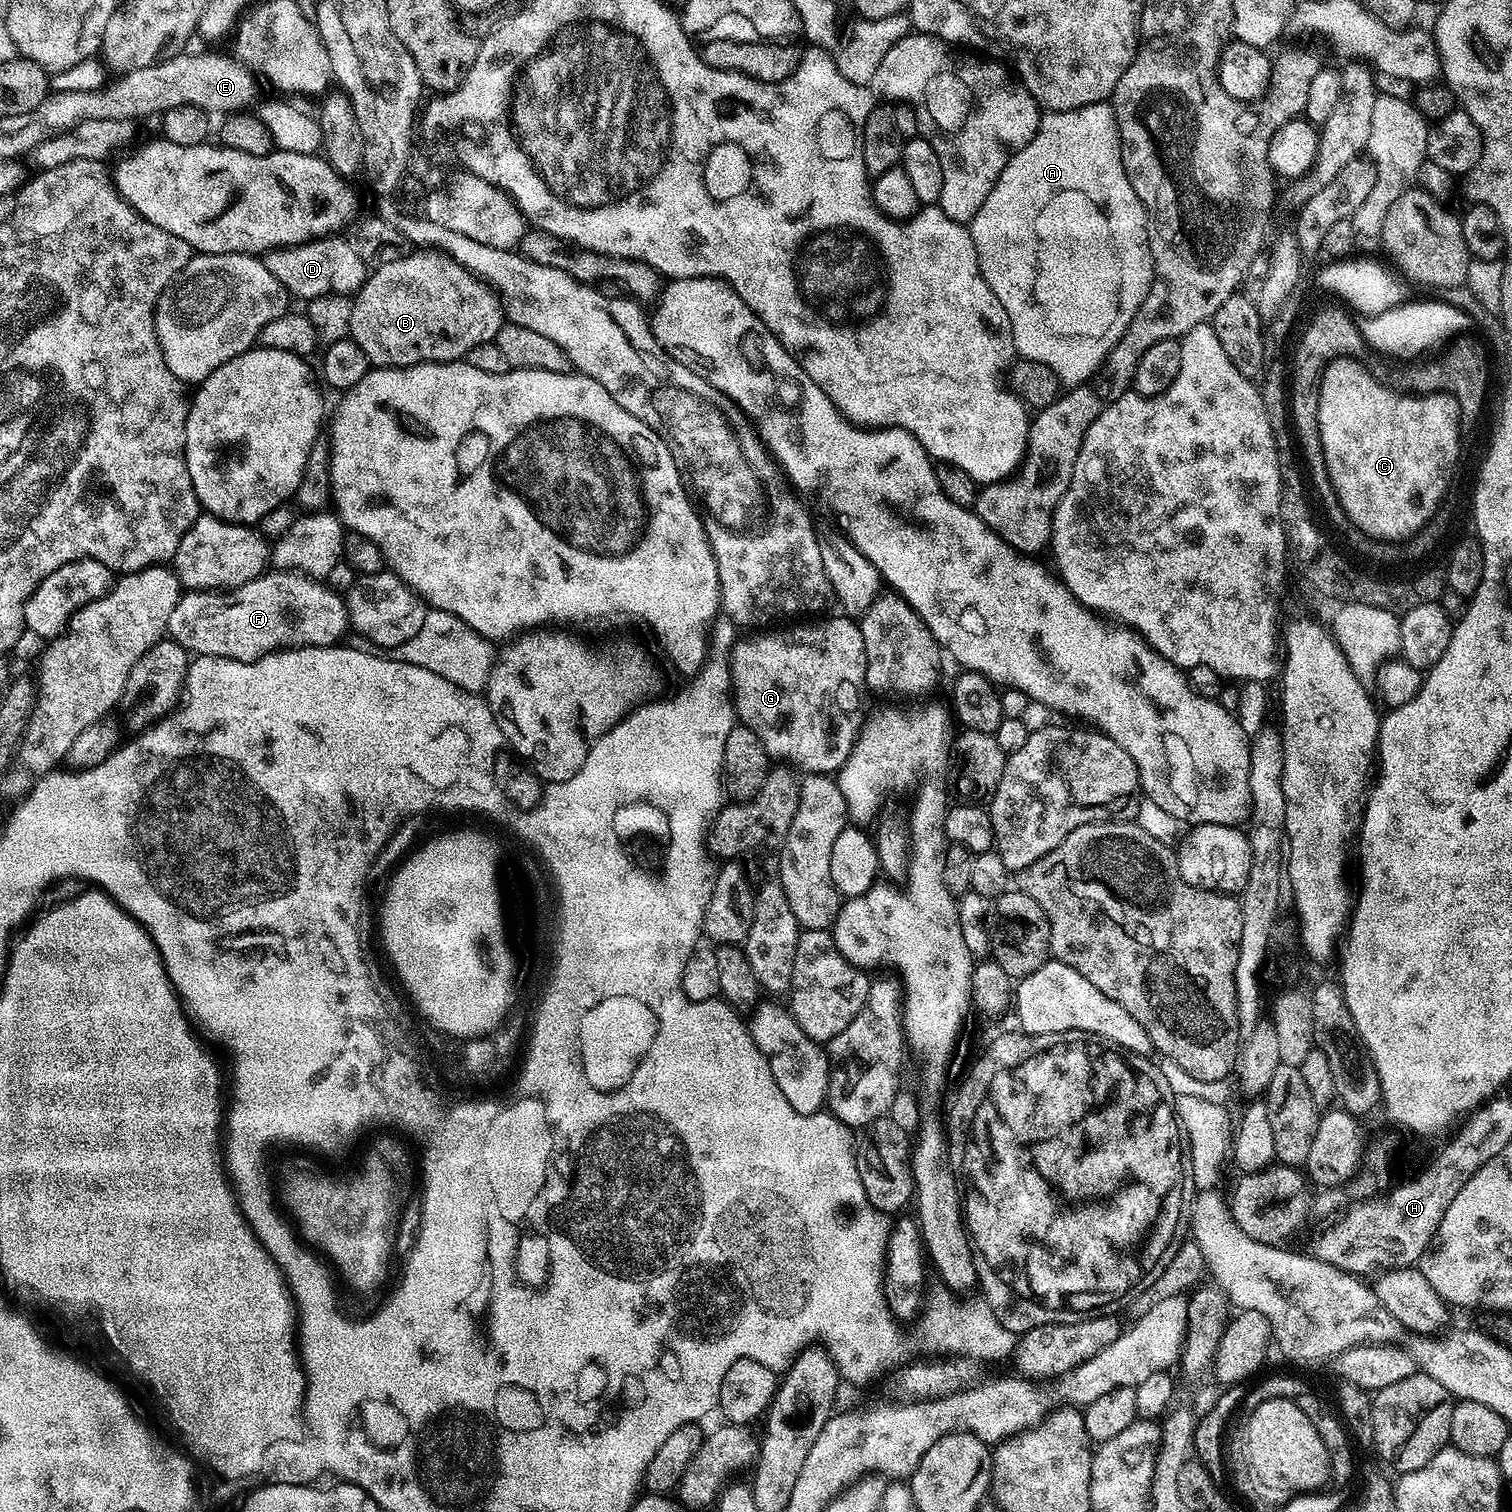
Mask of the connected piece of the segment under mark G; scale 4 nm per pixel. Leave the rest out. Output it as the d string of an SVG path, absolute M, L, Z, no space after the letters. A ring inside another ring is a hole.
M851 615L832 616L829 620L820 620L817 624L812 622L800 622L797 628L784 628L781 632L768 632L772 630L760 630L755 634L748 634L745 638L737 639L732 645L732 653L728 658L728 669L732 672L732 707L736 710L737 721L741 725L749 727L758 734L762 740L765 750L773 761L785 760L785 765L793 769L805 768L803 771L808 774L836 774L839 773L841 765L846 762L853 745L856 744L856 737L860 734L862 721L866 712L860 709L860 691L865 691L866 685L866 646L862 642L862 630L859 623Z

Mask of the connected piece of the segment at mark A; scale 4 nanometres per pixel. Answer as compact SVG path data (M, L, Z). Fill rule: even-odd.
M1111 103L1091 104L1072 112L1045 111L1034 138L1015 152L1006 162L1006 170L998 174L994 190L970 221L970 231L982 278L1010 314L1017 353L1050 366L1061 385L1087 382L1130 326L1130 318L1142 306L1156 274L1148 241L1148 209L1126 178Z

